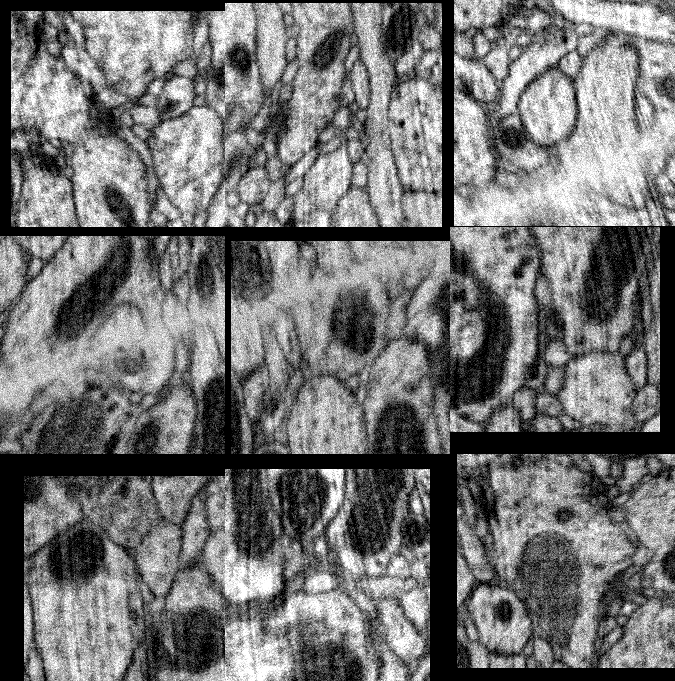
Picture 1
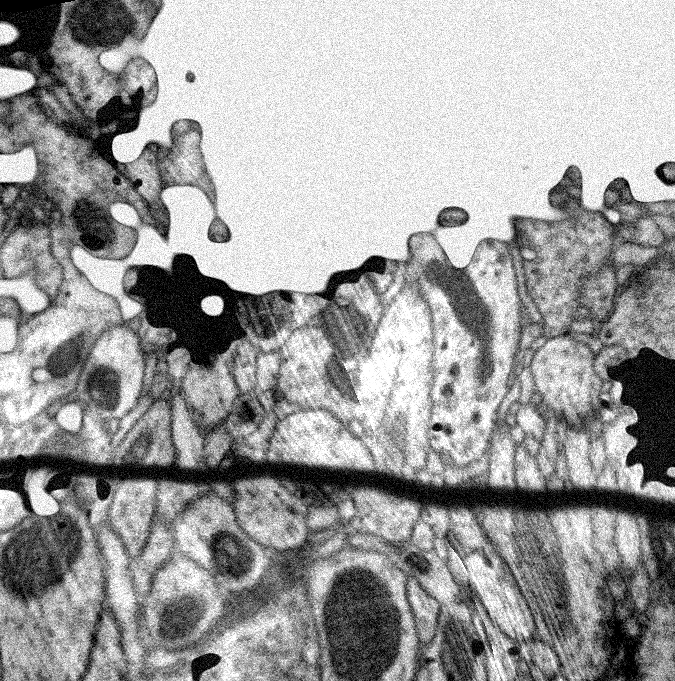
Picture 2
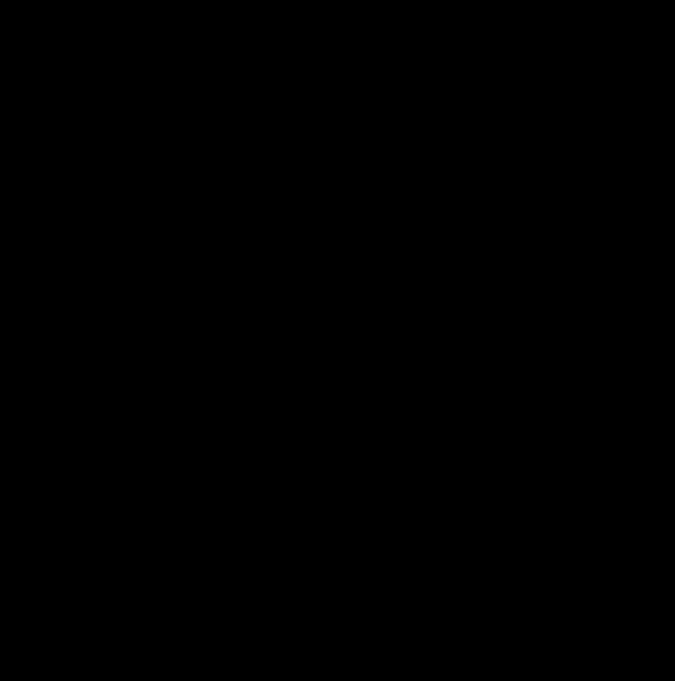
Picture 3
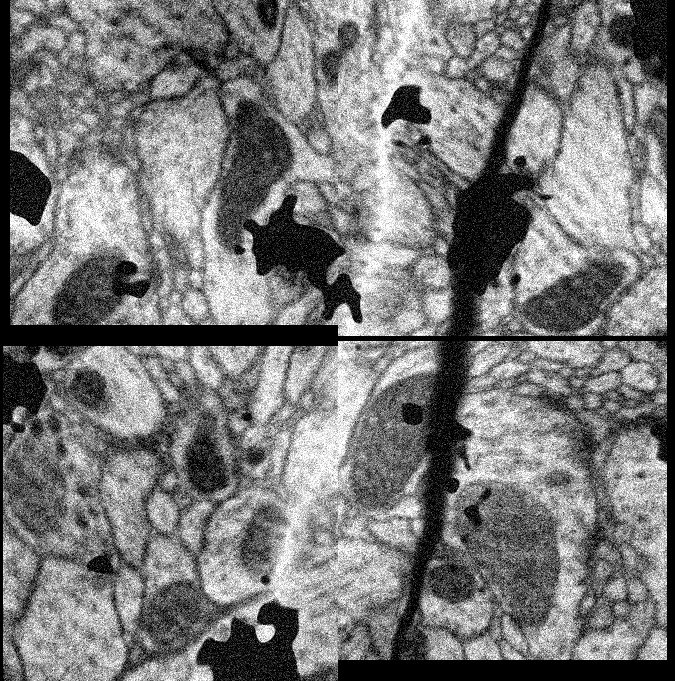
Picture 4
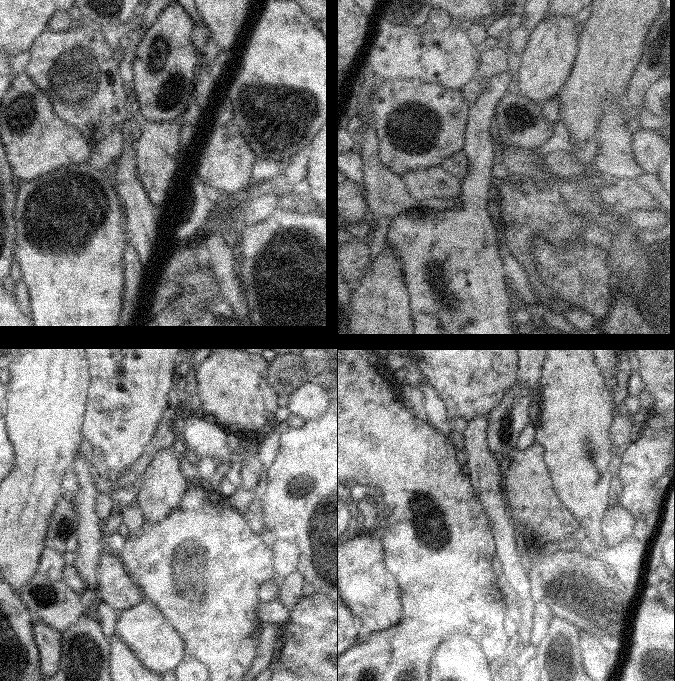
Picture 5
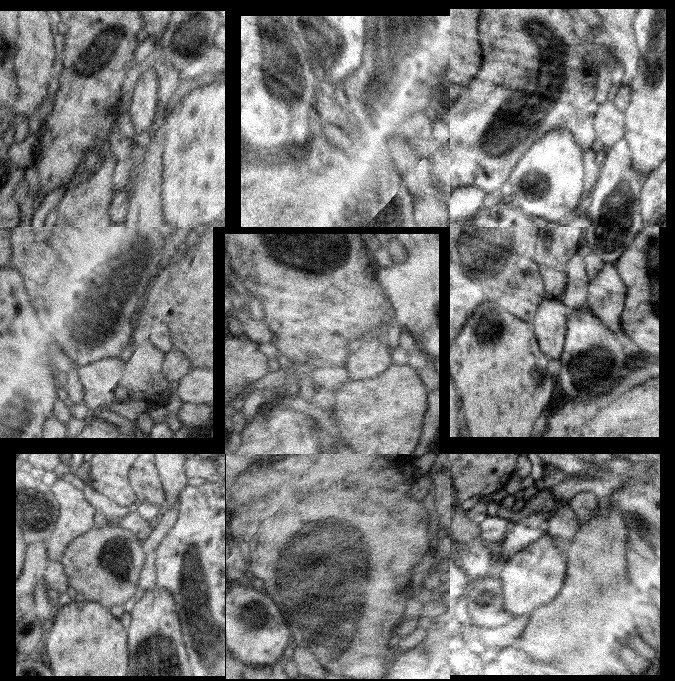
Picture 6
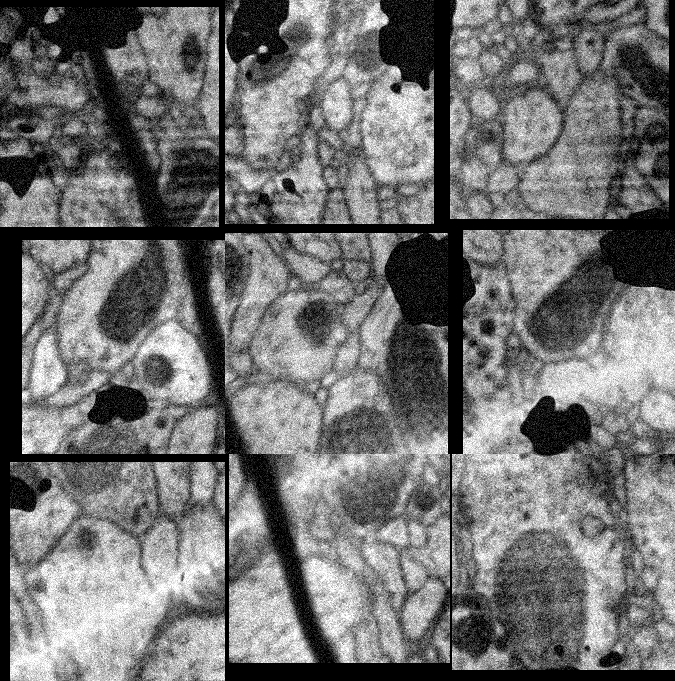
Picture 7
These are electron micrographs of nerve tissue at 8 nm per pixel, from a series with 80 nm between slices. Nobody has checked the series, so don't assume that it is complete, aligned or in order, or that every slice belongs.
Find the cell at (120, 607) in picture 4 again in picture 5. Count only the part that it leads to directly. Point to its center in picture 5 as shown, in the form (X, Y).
(160, 143)

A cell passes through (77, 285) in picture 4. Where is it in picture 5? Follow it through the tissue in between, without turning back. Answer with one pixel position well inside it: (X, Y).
(439, 544)

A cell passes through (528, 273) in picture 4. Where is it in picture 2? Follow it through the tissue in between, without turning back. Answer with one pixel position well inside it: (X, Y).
(561, 241)

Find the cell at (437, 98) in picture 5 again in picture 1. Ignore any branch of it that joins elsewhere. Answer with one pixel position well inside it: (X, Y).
(431, 135)

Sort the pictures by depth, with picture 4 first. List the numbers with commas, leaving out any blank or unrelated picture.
4, 7, 6, 1, 2, 5

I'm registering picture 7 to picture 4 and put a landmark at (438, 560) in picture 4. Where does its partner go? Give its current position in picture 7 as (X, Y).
(465, 612)

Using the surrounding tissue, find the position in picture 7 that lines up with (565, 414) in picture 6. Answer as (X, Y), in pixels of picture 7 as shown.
(184, 635)

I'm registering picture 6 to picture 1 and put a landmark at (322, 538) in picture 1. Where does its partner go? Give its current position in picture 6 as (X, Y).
(341, 93)

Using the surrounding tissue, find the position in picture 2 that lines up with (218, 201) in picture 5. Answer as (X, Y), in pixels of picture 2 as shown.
(276, 555)

